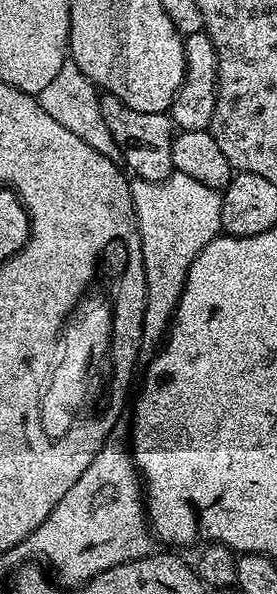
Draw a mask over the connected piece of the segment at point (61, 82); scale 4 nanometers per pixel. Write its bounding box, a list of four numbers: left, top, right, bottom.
[36,58,122,164]

